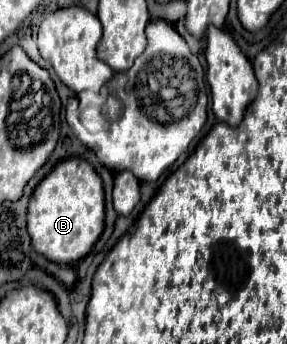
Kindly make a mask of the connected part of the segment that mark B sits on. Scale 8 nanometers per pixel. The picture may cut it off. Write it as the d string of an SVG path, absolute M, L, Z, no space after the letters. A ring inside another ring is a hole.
M79 157L59 161L55 169L35 187L27 207L27 229L35 251L45 255L49 261L63 265L75 265L91 251L103 231L103 219L103 181L93 165Z

